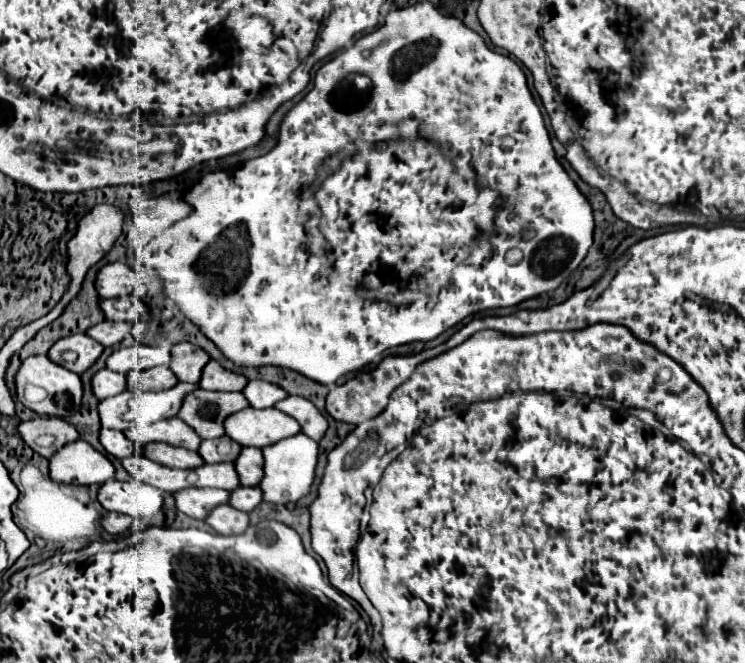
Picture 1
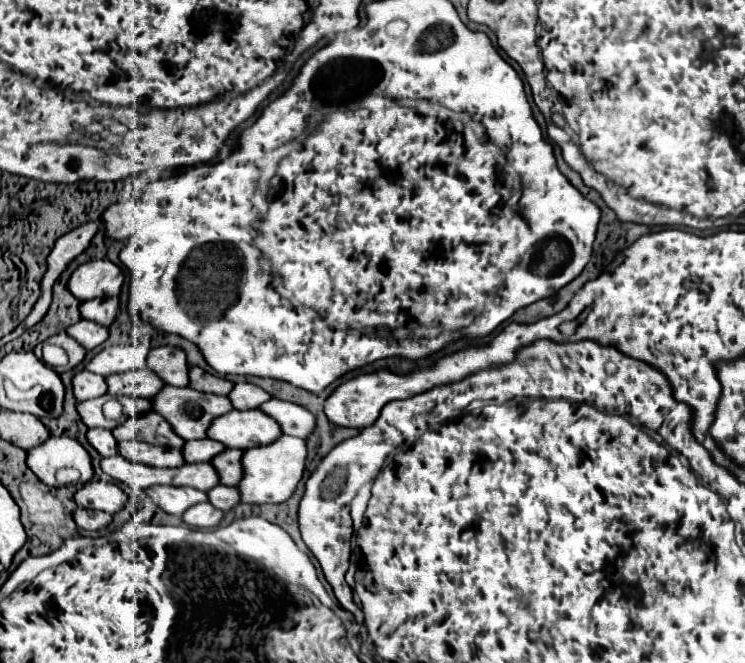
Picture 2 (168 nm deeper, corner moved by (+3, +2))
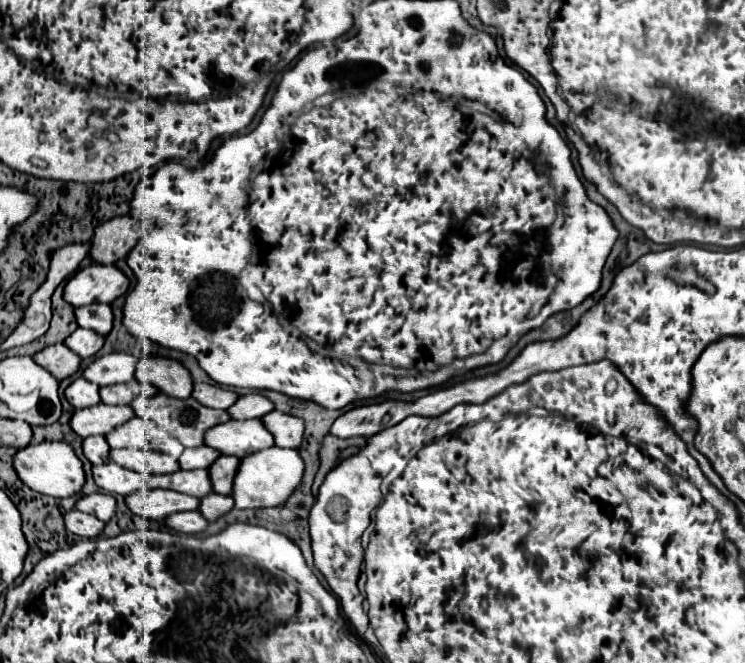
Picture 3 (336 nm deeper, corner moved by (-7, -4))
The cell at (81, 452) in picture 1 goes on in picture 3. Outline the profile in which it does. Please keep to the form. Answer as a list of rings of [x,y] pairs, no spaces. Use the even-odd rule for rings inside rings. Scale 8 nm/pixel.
[[[43,442],[43,444],[31,444],[27,448],[21,448],[15,454],[13,464],[19,478],[39,494],[67,498],[81,492],[81,488],[85,486],[83,462],[73,454],[73,448],[67,442]]]

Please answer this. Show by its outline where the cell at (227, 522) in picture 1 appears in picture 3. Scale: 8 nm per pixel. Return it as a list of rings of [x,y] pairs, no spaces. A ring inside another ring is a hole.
[[[197,510],[193,512],[179,512],[179,514],[171,514],[165,524],[169,528],[173,528],[175,532],[181,532],[181,534],[199,534],[203,532],[209,522],[203,520],[203,514],[199,514]]]

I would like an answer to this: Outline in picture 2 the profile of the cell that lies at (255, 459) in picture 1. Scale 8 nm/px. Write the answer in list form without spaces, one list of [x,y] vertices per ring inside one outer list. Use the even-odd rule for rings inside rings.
[[[223,450],[219,456],[215,456],[211,460],[213,468],[219,474],[219,484],[225,484],[225,486],[239,484],[241,476],[243,476],[241,456],[243,456],[243,450]]]

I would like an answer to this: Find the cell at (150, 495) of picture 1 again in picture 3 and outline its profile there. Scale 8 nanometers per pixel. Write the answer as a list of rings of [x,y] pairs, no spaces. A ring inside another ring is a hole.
[[[95,492],[95,494],[79,498],[79,502],[75,504],[75,508],[81,510],[81,512],[87,512],[87,514],[95,514],[99,520],[107,522],[117,512],[117,500],[111,494]]]

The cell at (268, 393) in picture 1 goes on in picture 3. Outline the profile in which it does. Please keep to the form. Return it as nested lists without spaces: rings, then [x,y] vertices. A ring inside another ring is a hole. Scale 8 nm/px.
[[[245,394],[227,412],[235,420],[249,420],[249,418],[261,418],[271,410],[273,410],[273,402],[267,400],[265,396],[261,396],[261,394]]]

